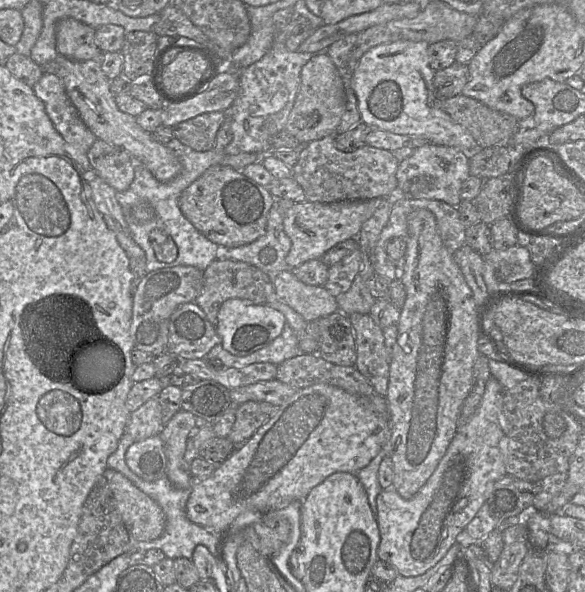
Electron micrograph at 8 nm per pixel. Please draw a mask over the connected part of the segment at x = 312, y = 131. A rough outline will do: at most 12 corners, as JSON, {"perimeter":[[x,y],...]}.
{"perimeter":[[327,53],[302,67],[284,129],[300,143],[334,136],[346,107]]}

